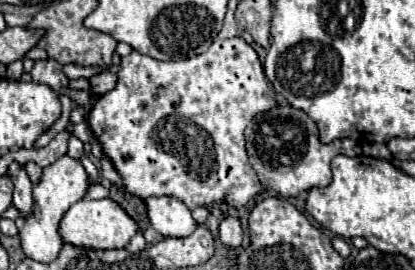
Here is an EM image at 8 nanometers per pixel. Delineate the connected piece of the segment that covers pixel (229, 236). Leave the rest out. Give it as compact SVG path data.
M233 216L225 218L219 226L219 240L223 246L227 248L239 248L241 240L243 240L243 230L241 230L241 222Z

